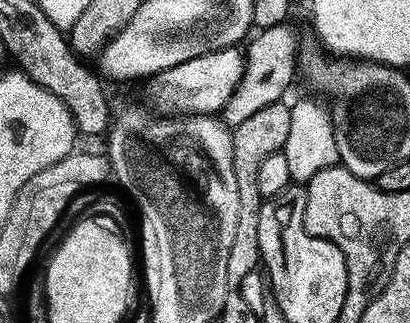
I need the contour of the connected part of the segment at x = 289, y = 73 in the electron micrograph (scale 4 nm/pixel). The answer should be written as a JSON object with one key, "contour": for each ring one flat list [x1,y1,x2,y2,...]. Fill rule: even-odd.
{"contour":[[290,24,258,30,249,39,249,42,250,47,245,47,244,50,246,67,240,84,236,88,236,92,232,92,228,104,220,111,221,121,231,128,244,124,244,120,248,120,248,116,260,112,260,108,268,108,268,104,283,101,287,97,286,89,294,82,294,73,297,70,299,73,300,70,298,34,290,27]]}

